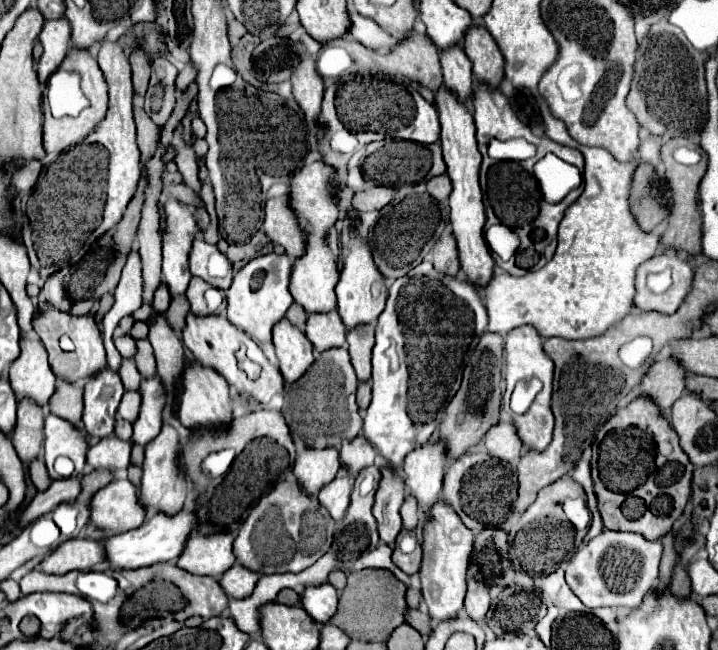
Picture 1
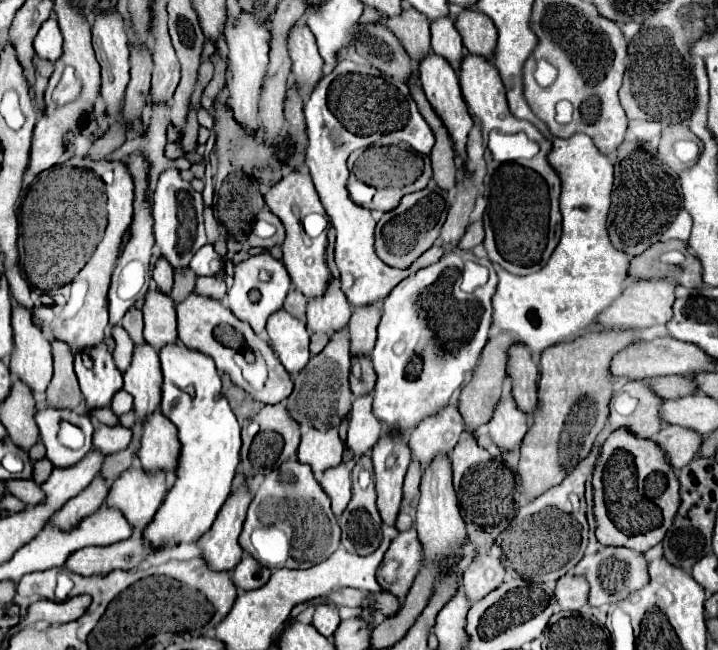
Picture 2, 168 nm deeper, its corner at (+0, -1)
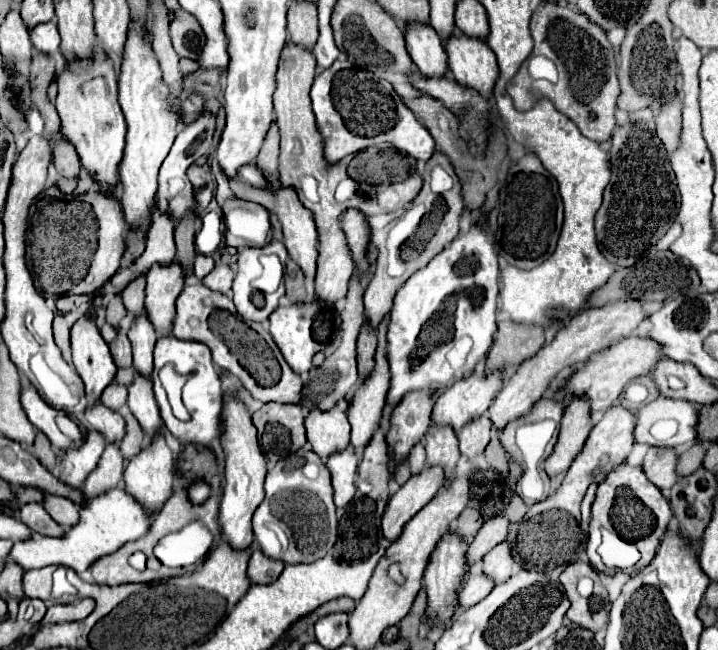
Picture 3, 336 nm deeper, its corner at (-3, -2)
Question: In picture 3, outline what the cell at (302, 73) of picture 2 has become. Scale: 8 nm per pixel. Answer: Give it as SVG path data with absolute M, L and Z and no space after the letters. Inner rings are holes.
M293 2L287 12L287 30L293 44L313 50L319 38L317 6L313 2Z

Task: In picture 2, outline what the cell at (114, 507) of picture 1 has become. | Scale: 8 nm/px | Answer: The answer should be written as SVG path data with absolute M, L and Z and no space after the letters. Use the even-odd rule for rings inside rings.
M142 467L126 469L110 487L106 505L118 507L132 527L146 527L166 495L166 473L148 473Z

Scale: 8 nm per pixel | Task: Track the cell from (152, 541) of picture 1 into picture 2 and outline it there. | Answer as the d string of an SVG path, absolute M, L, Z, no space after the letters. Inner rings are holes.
M166 345L158 351L162 363L162 401L160 411L176 425L180 439L180 457L176 467L176 479L168 491L164 503L160 505L154 521L146 527L144 537L152 549L174 547L184 541L200 539L214 523L216 513L230 495L230 485L234 479L234 469L240 459L240 425L222 395L222 383L214 361L184 345ZM180 363L180 365L178 365ZM184 363L188 363L184 367ZM174 375L180 375L184 385L196 389L194 395L188 395L174 383Z

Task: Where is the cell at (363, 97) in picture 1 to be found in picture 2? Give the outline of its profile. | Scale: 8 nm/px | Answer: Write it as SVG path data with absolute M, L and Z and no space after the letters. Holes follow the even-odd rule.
M348 59L338 61L338 65L334 67L332 73L324 75L318 85L314 87L308 103L304 105L304 115L306 115L306 123L308 123L308 149L306 149L306 167L310 171L310 177L314 181L314 187L320 195L320 201L326 209L328 221L330 225L336 229L336 265L340 271L340 283L342 283L342 291L346 293L348 301L352 307L364 307L376 301L384 301L384 297L388 297L388 293L404 279L410 275L410 271L402 271L402 269L392 269L388 265L384 265L378 255L374 253L374 227L376 221L372 219L370 211L356 205L354 201L350 201L348 189L346 189L346 181L348 181L348 167L346 167L346 159L348 155L358 149L358 147L368 147L372 143L376 143L380 139L380 145L388 145L388 137L396 139L396 141L404 141L408 143L414 151L422 153L422 155L430 155L432 147L434 147L434 133L430 131L428 123L424 121L424 117L420 115L410 89L406 87L406 83L382 75L378 69L368 67L368 65L356 65Z

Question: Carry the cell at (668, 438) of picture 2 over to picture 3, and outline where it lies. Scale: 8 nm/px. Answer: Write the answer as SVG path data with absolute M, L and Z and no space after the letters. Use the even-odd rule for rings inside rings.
M651 448L643 460L645 474L653 484L657 484L665 494L673 488L677 482L677 452L673 448Z

